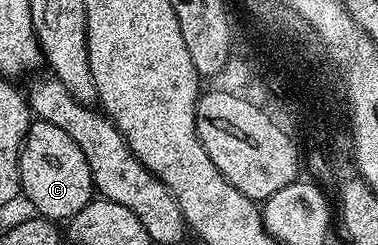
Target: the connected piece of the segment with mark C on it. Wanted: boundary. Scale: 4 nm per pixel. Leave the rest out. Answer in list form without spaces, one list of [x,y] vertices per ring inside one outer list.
[[[43,119],[31,122],[26,140],[22,143],[18,168],[22,195],[30,198],[30,203],[38,210],[35,212],[39,216],[68,221],[95,198],[92,173],[84,153],[80,153],[80,145],[76,145],[76,141],[72,141],[64,129],[56,129],[56,125]]]

